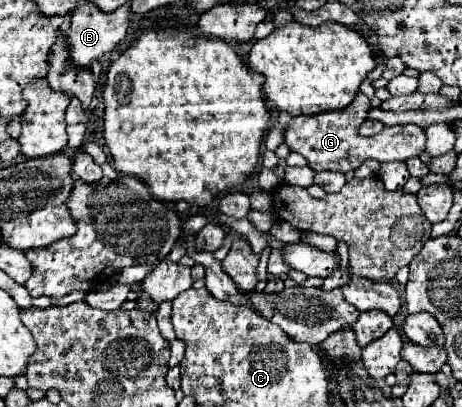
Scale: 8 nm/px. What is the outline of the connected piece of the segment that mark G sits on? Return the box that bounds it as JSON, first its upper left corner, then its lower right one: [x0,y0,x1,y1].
[285,94,425,172]

